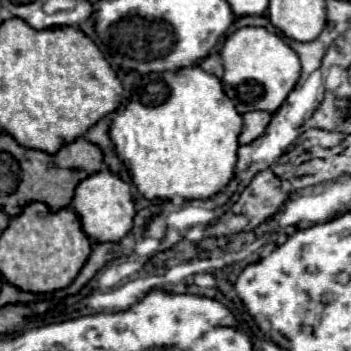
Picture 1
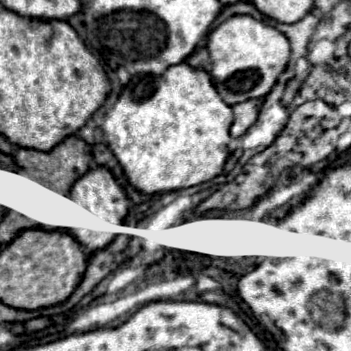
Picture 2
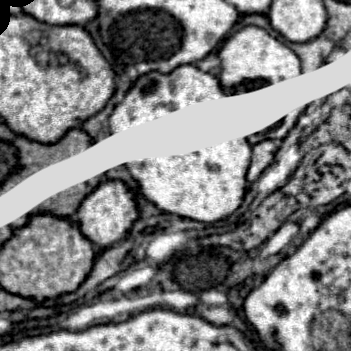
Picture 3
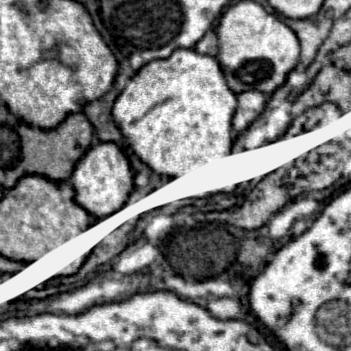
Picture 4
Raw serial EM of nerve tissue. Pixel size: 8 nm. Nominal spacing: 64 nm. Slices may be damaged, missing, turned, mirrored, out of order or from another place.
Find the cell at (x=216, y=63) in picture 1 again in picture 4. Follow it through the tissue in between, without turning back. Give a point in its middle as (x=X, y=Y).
(x=207, y=45)

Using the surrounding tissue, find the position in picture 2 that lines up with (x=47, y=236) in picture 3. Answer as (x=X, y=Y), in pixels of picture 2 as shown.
(x=35, y=246)

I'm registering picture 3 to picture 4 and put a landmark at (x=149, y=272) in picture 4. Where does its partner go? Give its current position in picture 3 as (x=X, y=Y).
(x=148, y=288)

